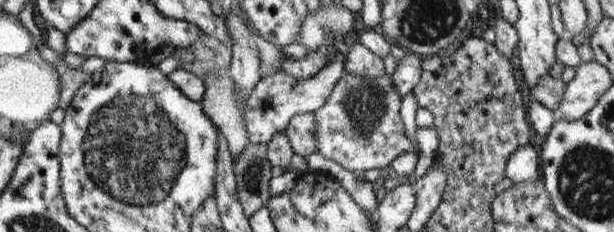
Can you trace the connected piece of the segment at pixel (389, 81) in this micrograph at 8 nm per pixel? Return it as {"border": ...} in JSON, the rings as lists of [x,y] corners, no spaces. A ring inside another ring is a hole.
{"border":[[[345,72],[335,83],[327,104],[314,112],[316,153],[354,172],[391,167],[401,154],[415,153],[401,119],[401,101],[395,80],[387,73],[371,79]]]}

